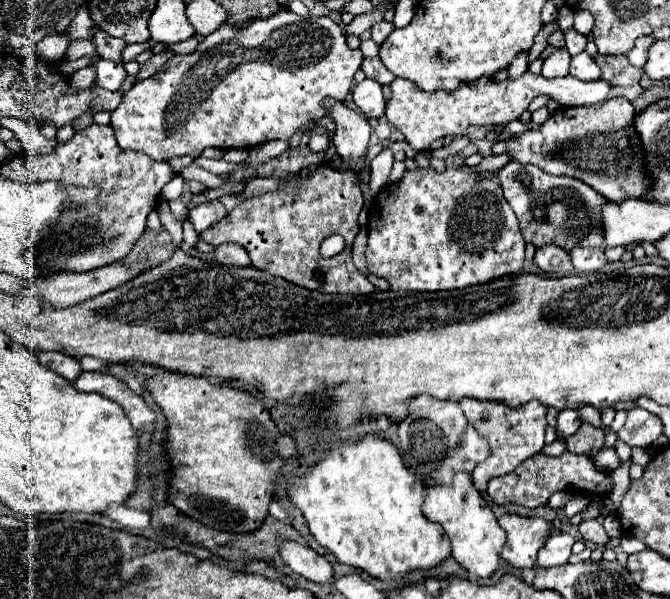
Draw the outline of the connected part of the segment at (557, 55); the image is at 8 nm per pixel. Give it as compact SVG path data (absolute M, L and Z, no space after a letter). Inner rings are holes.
M556 49L552 55L548 55L544 59L544 67L542 67L542 75L546 79L554 79L554 77L566 77L568 75L568 63L570 63L570 55L566 49Z

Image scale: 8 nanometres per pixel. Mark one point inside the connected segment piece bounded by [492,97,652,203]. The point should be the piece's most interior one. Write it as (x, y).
(598, 145)

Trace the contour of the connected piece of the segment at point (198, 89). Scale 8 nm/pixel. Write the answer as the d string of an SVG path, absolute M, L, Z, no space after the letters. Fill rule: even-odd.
M282 9L282 13L274 13L274 17L264 17L258 21L250 21L250 25L242 25L242 29L232 29L230 25L222 25L216 33L208 35L204 41L198 43L196 51L192 55L174 55L172 59L168 59L160 71L154 77L148 77L140 83L136 83L130 91L126 91L122 95L122 103L112 111L112 121L110 127L114 129L116 141L122 149L134 149L134 151L142 151L146 155L150 155L156 161L166 161L172 159L174 155L192 155L198 157L206 147L216 147L216 149L252 149L256 145L262 145L266 141L274 141L274 139L282 139L288 141L294 133L308 133L316 127L316 121L322 119L328 111L324 107L324 99L336 99L340 103L344 103L346 95L350 93L350 87L354 83L354 73L360 69L362 65L362 53L354 51L348 47L346 43L346 35L342 33L340 25L334 23L330 17L316 17L316 15L296 15L290 9Z

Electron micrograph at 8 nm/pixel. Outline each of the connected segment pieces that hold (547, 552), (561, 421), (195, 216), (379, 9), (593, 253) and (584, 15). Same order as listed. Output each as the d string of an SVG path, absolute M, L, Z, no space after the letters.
M552 533L550 539L546 541L546 545L540 549L538 553L538 561L536 567L554 567L554 565L562 565L568 561L568 557L572 555L572 545L574 545L574 537L568 533Z
M562 411L560 415L558 415L558 433L564 433L566 437L568 435L574 435L578 429L580 429L580 425L582 425L584 421L580 419L580 413L578 411Z
M206 201L206 203L200 203L194 209L190 209L188 221L194 225L194 229L198 233L202 233L210 225L218 223L226 213L228 211L226 211L226 207L220 201Z
M384 1L384 3L376 5L374 11L354 17L354 21L346 27L346 35L360 35L360 33L364 33L366 29L370 29L372 25L380 23L380 21L382 21L382 15L384 15L384 9L388 9L388 7L392 7L392 5L390 5L388 1Z
M576 247L572 253L572 265L578 273L590 273L598 271L600 267L606 265L606 257L602 249L592 249L592 247Z
M576 11L576 17L574 17L574 29L582 35L590 35L594 27L594 17L590 11Z

